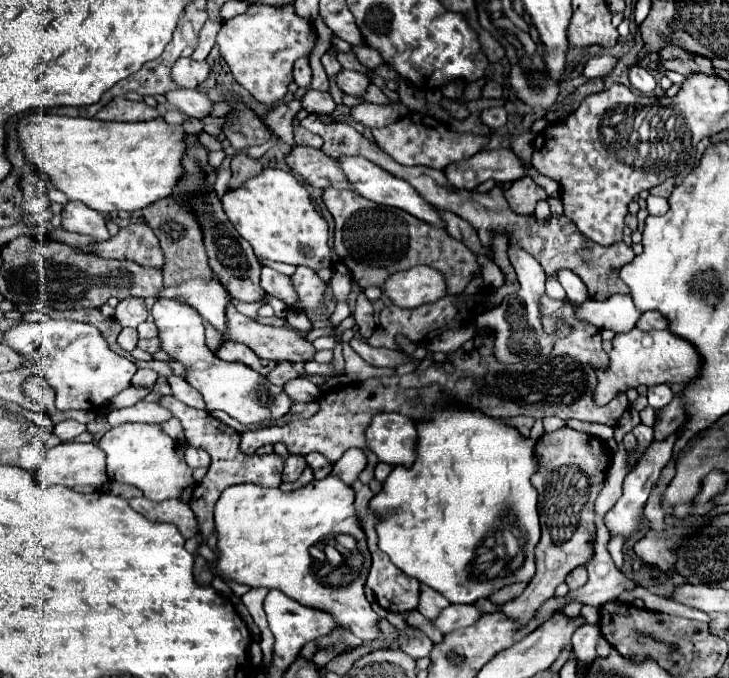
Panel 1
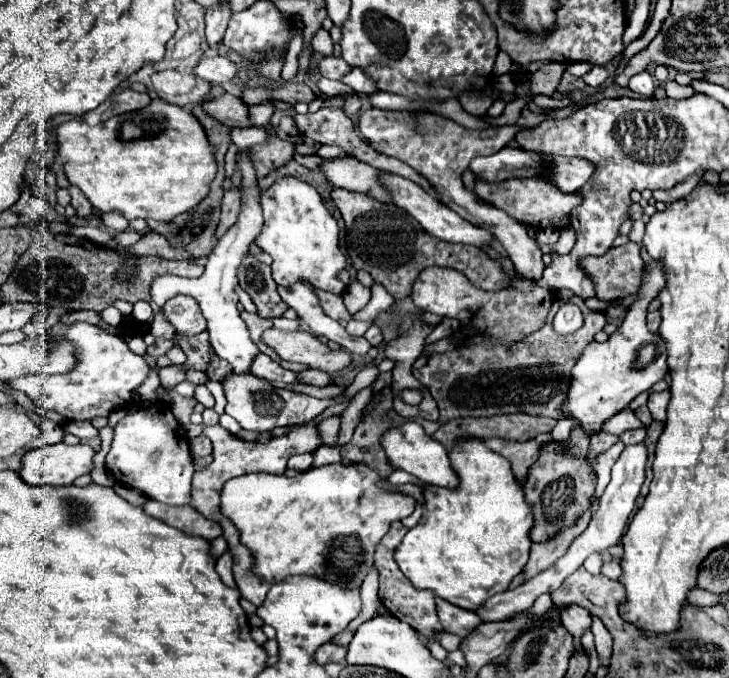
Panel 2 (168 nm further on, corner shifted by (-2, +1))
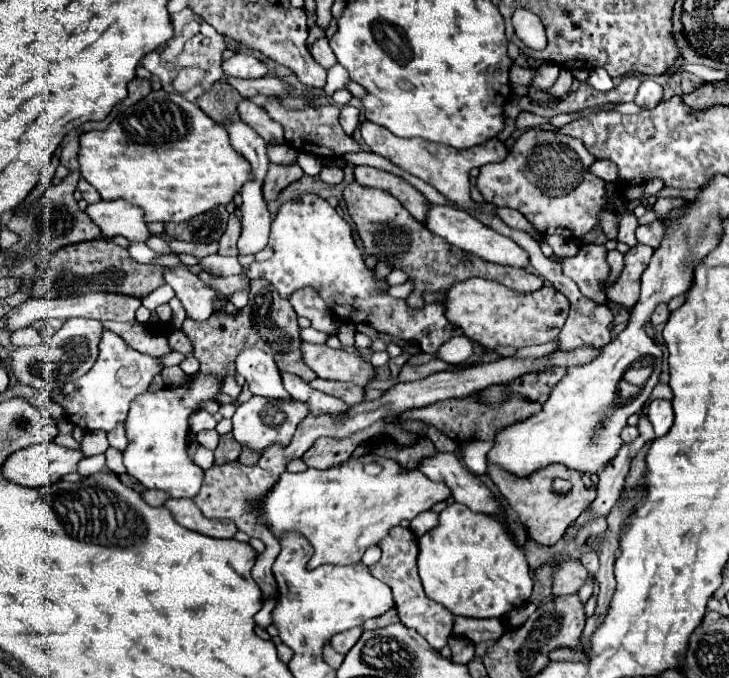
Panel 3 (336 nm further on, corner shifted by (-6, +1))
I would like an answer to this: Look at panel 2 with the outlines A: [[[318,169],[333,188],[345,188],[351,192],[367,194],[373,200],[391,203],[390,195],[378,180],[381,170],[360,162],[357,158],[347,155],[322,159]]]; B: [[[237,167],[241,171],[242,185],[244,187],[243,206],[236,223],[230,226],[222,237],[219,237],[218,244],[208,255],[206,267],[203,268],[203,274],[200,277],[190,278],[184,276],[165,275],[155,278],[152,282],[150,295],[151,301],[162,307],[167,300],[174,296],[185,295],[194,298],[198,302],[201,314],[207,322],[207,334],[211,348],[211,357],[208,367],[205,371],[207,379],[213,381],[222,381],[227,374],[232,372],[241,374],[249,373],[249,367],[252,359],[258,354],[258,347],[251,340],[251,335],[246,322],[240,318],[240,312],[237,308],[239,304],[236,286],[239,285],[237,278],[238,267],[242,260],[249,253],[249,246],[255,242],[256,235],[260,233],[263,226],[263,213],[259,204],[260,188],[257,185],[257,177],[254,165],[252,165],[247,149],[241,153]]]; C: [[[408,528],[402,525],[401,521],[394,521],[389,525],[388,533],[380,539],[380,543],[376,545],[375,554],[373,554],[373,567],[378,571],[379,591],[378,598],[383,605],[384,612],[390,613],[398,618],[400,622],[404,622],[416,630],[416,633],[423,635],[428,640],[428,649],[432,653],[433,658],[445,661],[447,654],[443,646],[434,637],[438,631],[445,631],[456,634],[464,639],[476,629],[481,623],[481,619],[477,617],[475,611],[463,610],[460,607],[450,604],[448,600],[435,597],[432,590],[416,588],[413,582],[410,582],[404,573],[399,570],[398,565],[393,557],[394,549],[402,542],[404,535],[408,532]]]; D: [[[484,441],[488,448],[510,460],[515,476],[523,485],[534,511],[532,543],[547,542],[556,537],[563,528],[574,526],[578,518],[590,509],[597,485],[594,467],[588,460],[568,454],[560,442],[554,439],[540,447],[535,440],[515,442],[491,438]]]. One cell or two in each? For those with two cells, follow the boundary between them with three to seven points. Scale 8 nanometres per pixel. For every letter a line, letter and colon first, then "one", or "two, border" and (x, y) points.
A: one
B: two, border (213, 350), (231, 365), (233, 371)
C: two, border (435, 597), (435, 610), (443, 630)
D: two, border (541, 447), (535, 460), (528, 467), (522, 484)

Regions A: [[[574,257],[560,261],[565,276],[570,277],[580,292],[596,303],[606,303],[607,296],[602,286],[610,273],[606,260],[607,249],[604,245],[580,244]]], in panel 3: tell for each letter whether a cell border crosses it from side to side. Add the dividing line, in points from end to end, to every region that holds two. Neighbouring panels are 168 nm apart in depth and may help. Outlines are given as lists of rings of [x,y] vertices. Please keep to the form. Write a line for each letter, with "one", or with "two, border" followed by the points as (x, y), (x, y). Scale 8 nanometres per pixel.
A: one

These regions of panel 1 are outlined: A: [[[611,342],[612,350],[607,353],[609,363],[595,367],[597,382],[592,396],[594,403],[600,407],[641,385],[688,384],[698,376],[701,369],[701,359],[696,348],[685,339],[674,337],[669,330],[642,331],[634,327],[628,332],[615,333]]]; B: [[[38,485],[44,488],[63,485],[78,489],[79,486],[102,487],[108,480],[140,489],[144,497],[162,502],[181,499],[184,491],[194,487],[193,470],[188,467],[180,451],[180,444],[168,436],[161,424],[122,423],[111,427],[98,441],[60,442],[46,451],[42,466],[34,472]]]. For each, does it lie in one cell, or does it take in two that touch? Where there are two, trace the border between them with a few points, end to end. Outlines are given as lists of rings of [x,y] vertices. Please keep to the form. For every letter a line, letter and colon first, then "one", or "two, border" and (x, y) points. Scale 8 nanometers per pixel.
A: one
B: two, border (98, 444), (105, 454), (105, 471), (109, 479)

